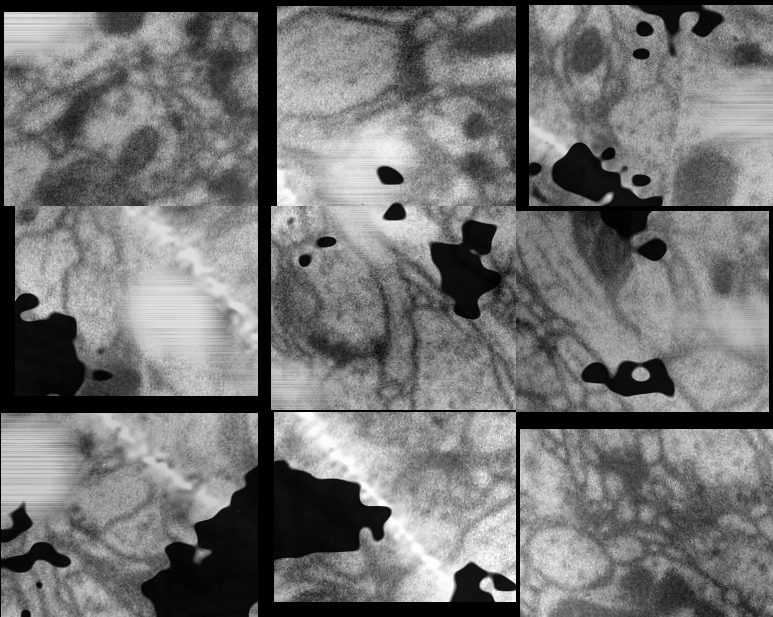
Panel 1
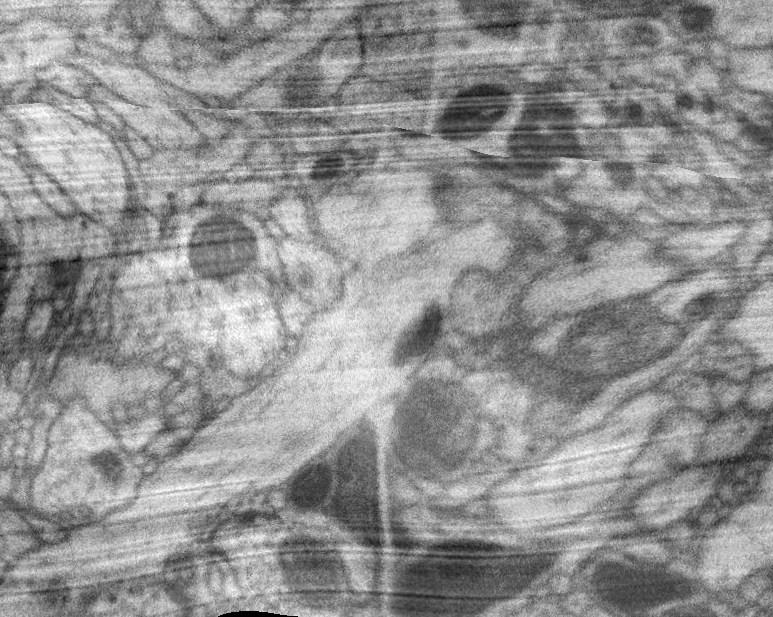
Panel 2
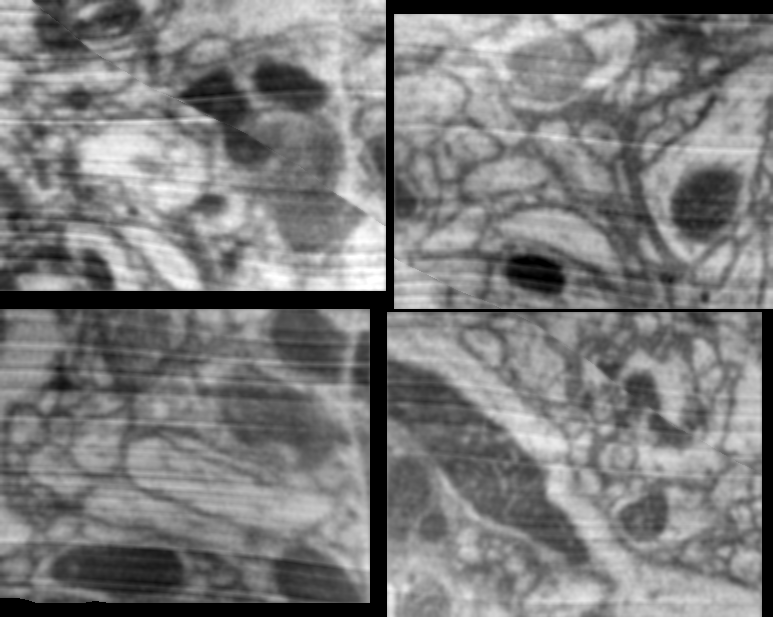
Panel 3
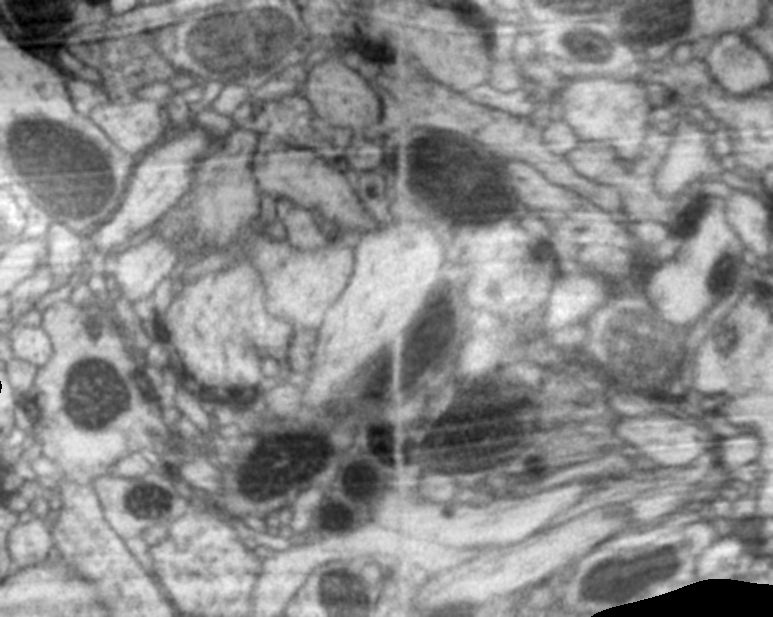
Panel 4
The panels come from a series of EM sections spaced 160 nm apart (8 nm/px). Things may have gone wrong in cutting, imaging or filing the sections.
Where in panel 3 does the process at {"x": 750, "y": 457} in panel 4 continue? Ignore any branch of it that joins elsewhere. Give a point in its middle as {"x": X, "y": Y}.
{"x": 27, "y": 433}

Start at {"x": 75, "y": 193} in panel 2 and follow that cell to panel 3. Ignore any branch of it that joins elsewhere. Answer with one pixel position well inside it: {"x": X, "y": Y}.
{"x": 703, "y": 182}

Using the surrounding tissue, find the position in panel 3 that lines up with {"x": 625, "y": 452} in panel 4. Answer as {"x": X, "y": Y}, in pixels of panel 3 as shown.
{"x": 144, "y": 442}

